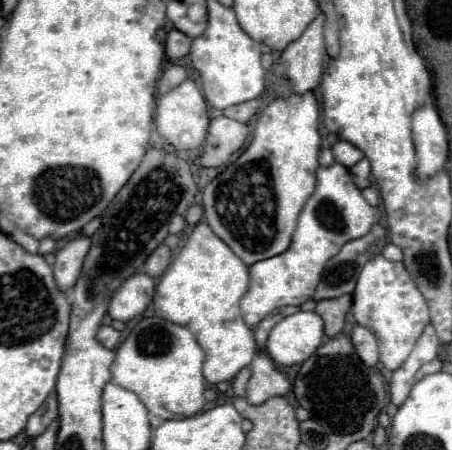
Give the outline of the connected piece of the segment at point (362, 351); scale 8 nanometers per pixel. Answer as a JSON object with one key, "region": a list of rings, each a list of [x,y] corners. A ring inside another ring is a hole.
{"region":[[[355,326],[351,330],[351,342],[355,346],[357,356],[363,360],[363,364],[367,366],[375,366],[379,360],[379,352],[377,352],[377,340],[375,336],[363,328],[363,326]]]}

